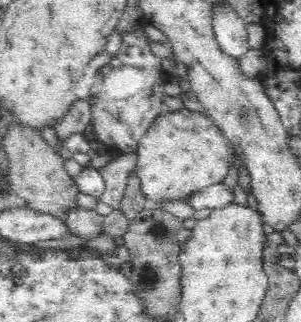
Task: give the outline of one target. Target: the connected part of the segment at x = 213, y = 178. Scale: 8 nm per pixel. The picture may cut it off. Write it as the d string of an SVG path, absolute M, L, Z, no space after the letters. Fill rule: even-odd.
M186 108L179 112L165 110L150 124L135 152L141 191L152 207L169 201L188 203L207 187L223 184L232 163L229 150L227 139L210 117Z

